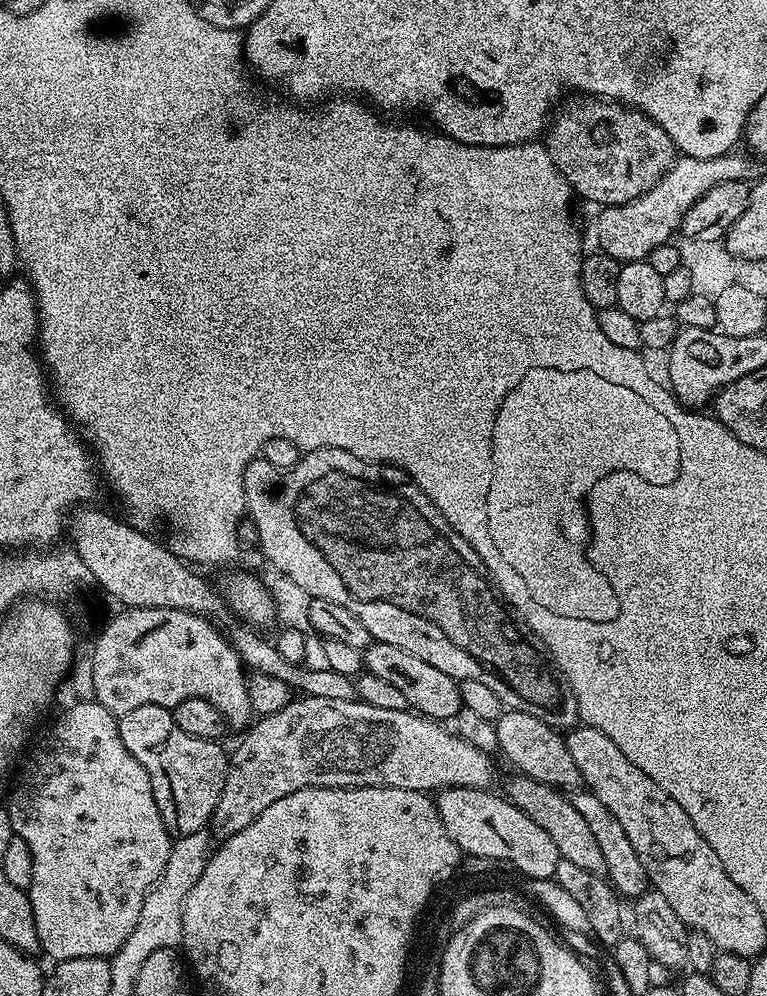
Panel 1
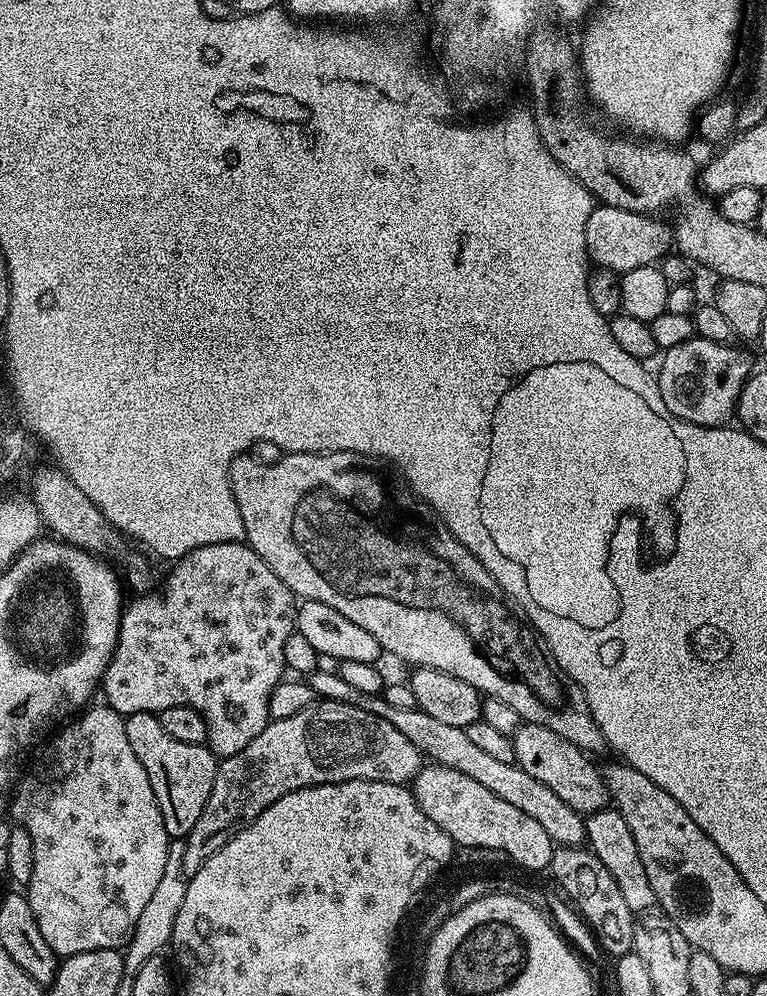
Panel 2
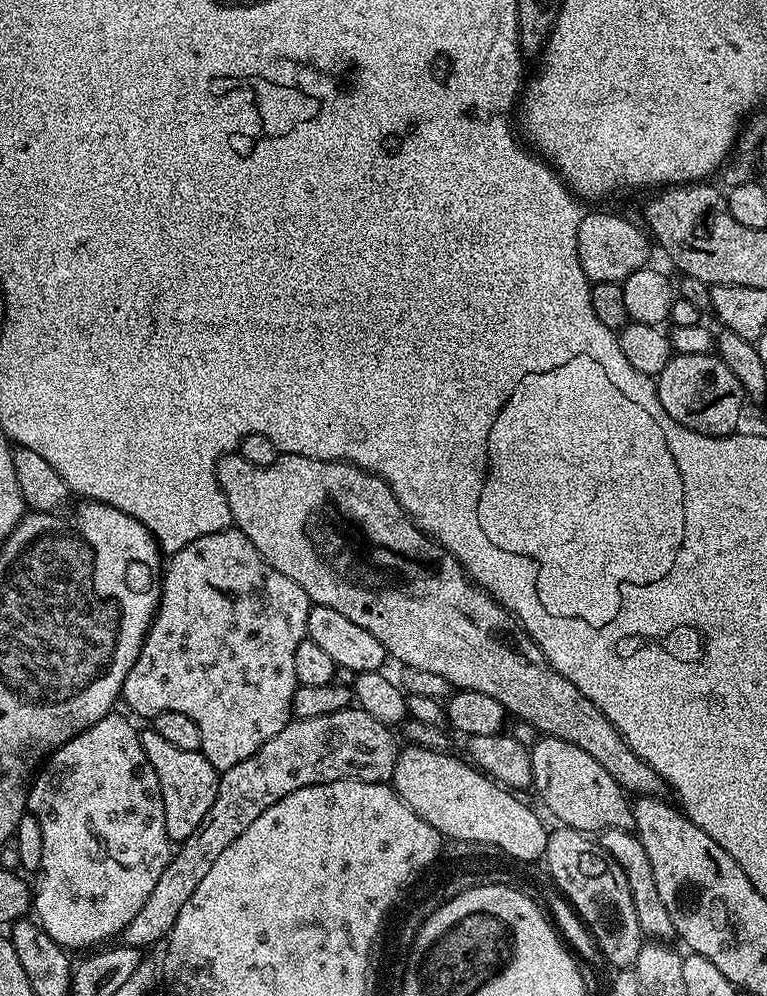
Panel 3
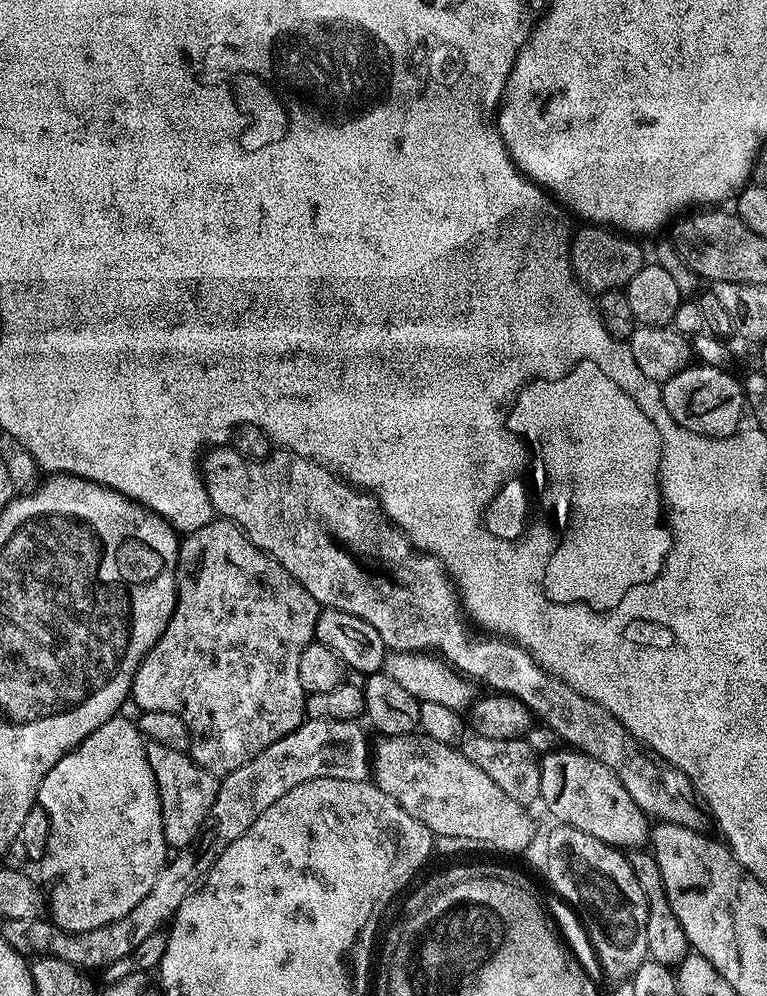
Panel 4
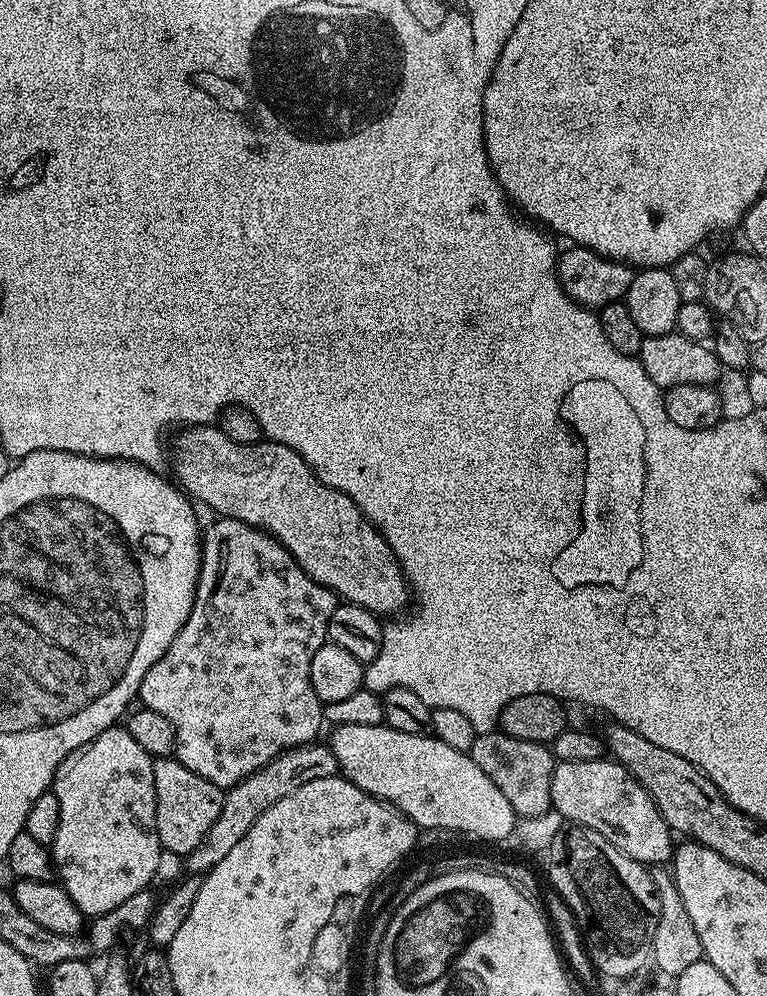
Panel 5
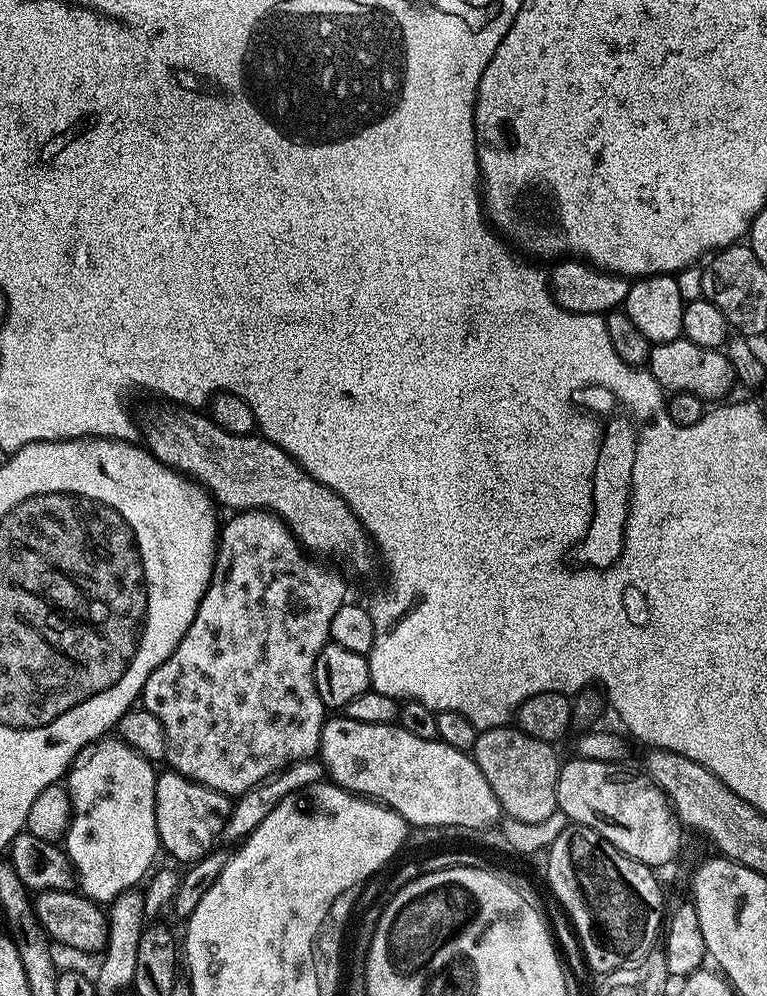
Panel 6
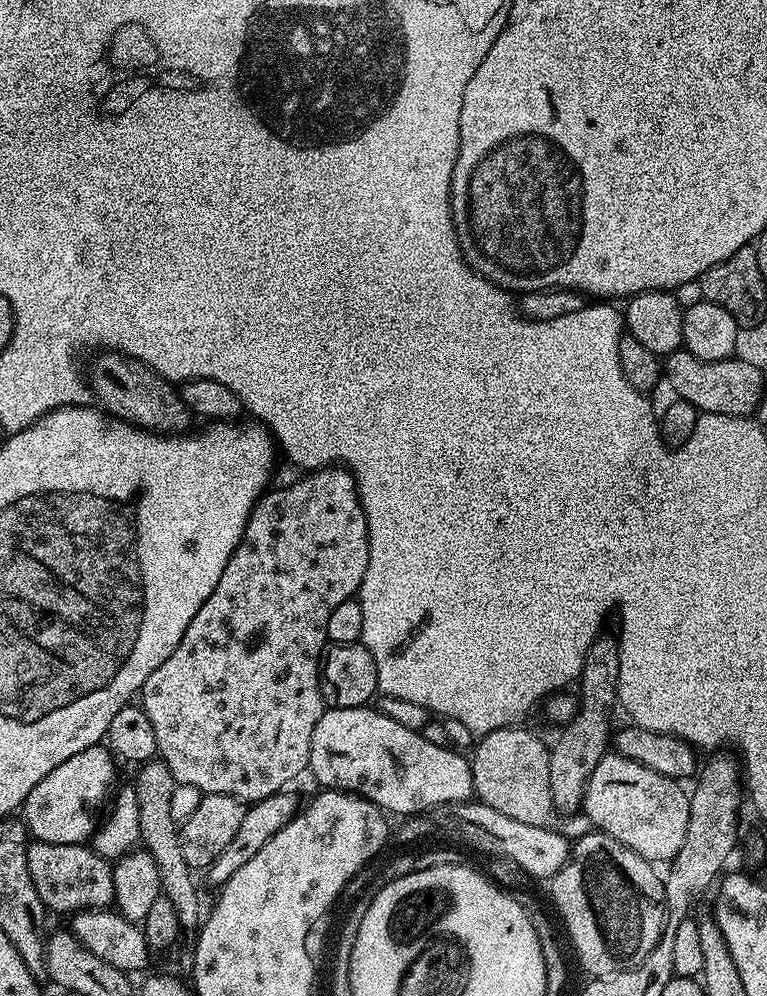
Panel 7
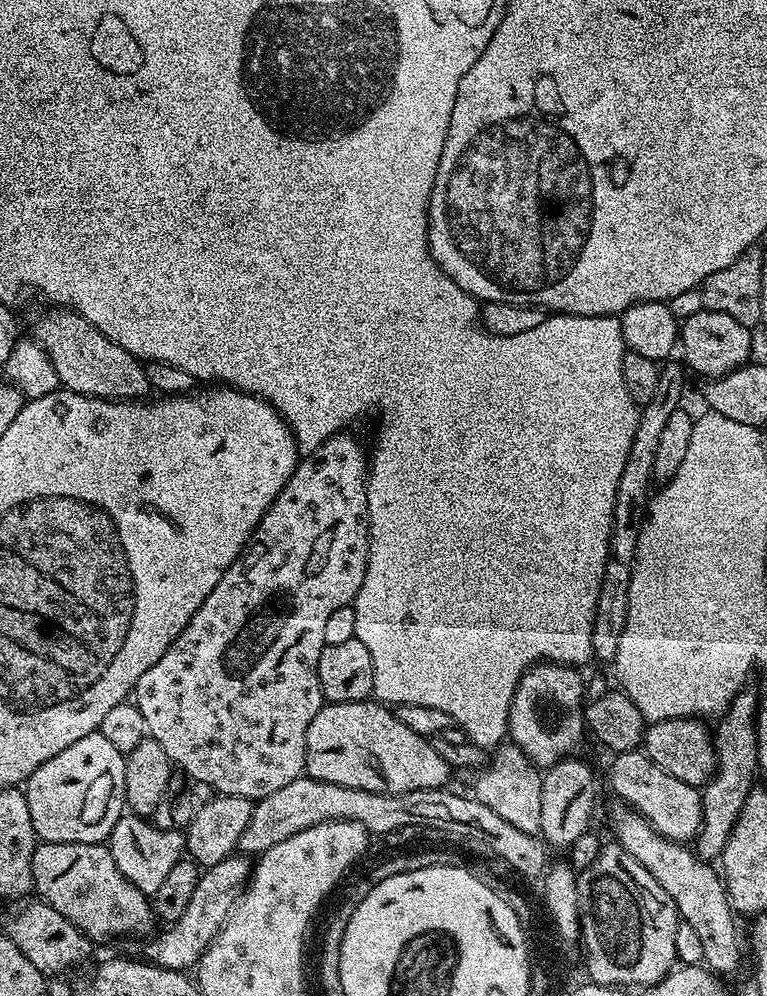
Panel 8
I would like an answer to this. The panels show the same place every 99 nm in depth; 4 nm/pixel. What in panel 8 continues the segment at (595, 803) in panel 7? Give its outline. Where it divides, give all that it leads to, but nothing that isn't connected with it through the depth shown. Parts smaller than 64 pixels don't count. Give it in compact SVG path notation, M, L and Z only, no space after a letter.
M643 750L617 752L611 757L612 765L608 768L608 784L621 805L645 816L660 836L674 840L677 844L687 845L695 841L702 826L701 789L690 786L674 774L666 774Z

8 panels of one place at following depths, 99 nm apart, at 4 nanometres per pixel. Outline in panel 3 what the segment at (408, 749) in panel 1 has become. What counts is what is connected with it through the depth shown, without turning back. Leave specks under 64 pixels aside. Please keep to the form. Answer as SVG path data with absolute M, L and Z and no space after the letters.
M359 706L343 708L334 714L322 714L318 718L289 720L286 727L278 730L274 738L270 738L270 742L266 742L257 752L250 754L246 762L238 762L238 766L226 770L219 777L214 806L206 810L206 818L202 818L198 830L194 830L190 838L179 841L166 870L162 870L162 878L158 878L154 890L150 890L150 898L146 898L142 910L134 914L130 926L124 928L123 943L130 948L147 950L151 944L156 944L159 940L161 943L169 936L174 922L178 922L178 914L182 914L182 906L186 906L190 894L198 890L198 882L206 878L210 866L214 866L215 860L218 859L218 854L222 854L222 850L226 850L226 846L230 846L230 842L234 842L234 838L238 838L238 834L242 834L242 830L246 830L246 826L250 826L250 822L254 822L254 818L258 818L262 810L274 806L274 802L286 798L286 794L294 794L294 790L302 786L314 786L335 780L361 780L371 784L391 781L398 755L398 744L392 741L391 734L393 733L388 726L376 721Z

